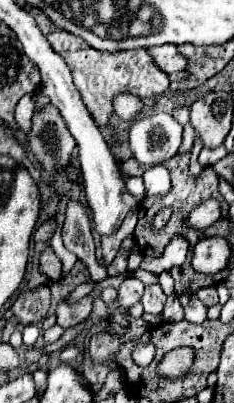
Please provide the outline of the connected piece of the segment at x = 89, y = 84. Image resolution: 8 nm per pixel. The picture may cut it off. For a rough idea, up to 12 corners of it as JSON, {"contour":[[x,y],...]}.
{"contour":[[56,29],[68,63],[94,123],[116,137],[112,99],[162,95],[168,73],[148,49],[96,51]]}

